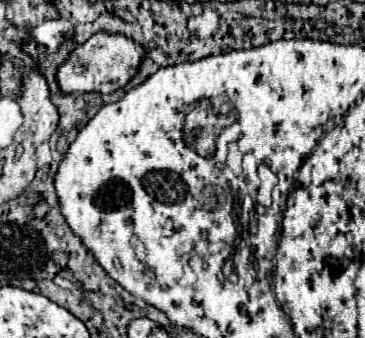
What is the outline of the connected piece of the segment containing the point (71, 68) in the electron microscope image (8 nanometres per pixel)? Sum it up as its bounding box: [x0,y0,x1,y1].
[58,32,142,94]

